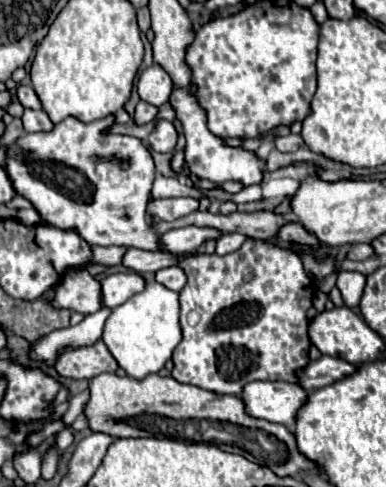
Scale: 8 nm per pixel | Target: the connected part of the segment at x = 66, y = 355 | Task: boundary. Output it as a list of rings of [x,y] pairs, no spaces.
[[[102,341],[92,347],[66,349],[56,363],[56,373],[66,379],[92,379],[100,373],[114,373],[116,369],[118,363]]]

